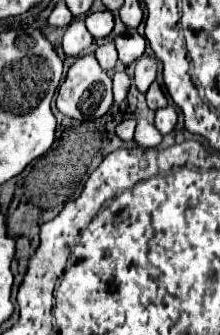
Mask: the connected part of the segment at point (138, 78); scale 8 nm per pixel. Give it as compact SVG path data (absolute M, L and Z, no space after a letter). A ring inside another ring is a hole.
M140 57L136 61L136 75L134 75L136 87L142 93L146 93L148 87L156 81L156 73L158 73L158 61L154 57Z

